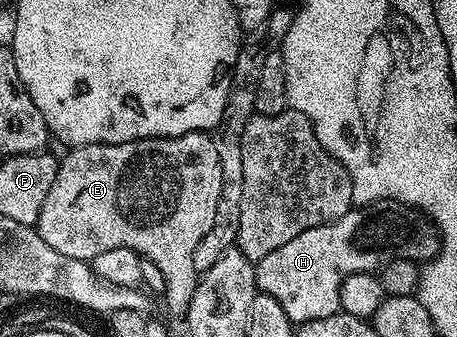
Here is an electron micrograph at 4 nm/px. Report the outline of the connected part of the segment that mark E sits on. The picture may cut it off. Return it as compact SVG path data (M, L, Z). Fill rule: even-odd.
M192 131L186 135L174 135L167 139L132 139L129 143L87 143L84 147L73 147L58 162L55 181L47 193L47 199L43 201L43 209L39 213L35 224L39 237L51 245L61 255L72 259L84 259L92 261L99 257L99 253L105 253L107 249L130 247L138 255L149 260L158 267L160 273L166 279L166 289L163 300L175 314L184 316L191 305L191 297L197 288L199 272L195 269L195 248L199 241L213 227L215 221L215 205L219 205L219 189L221 188L221 170L219 169L219 153L215 153L215 141L212 134L203 131Z

